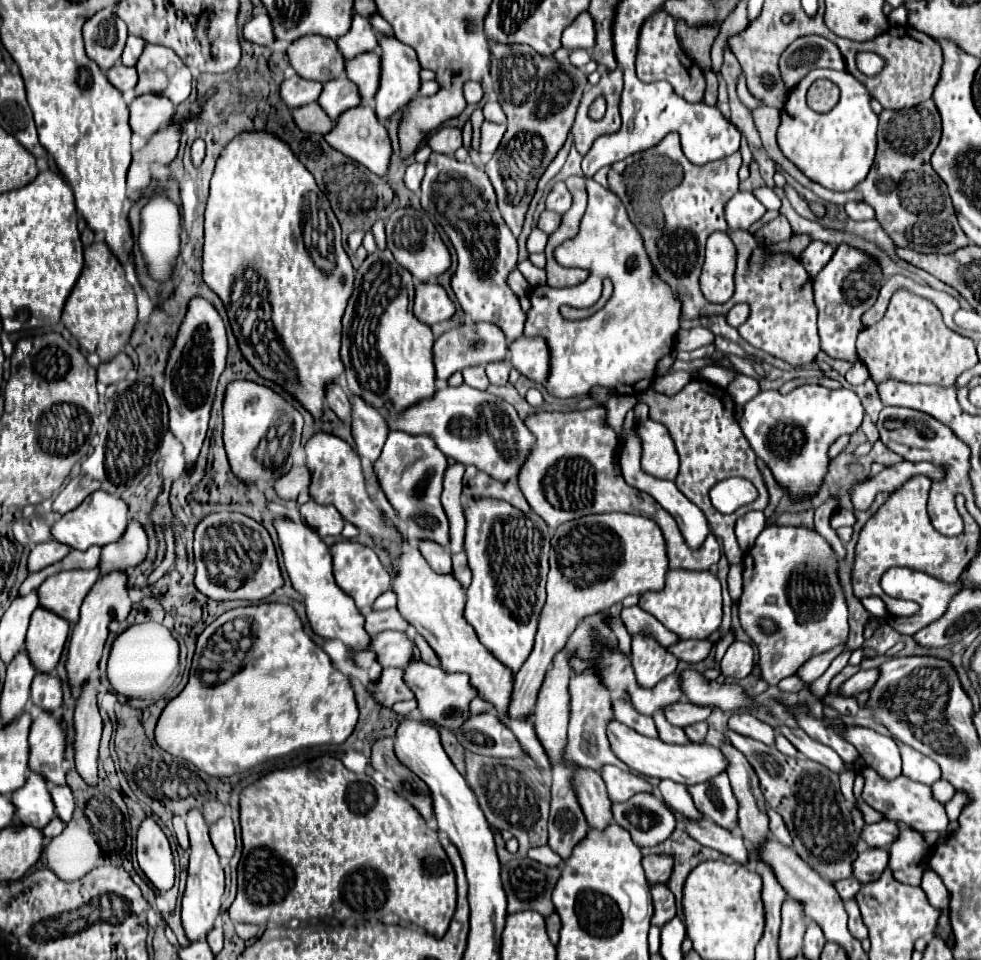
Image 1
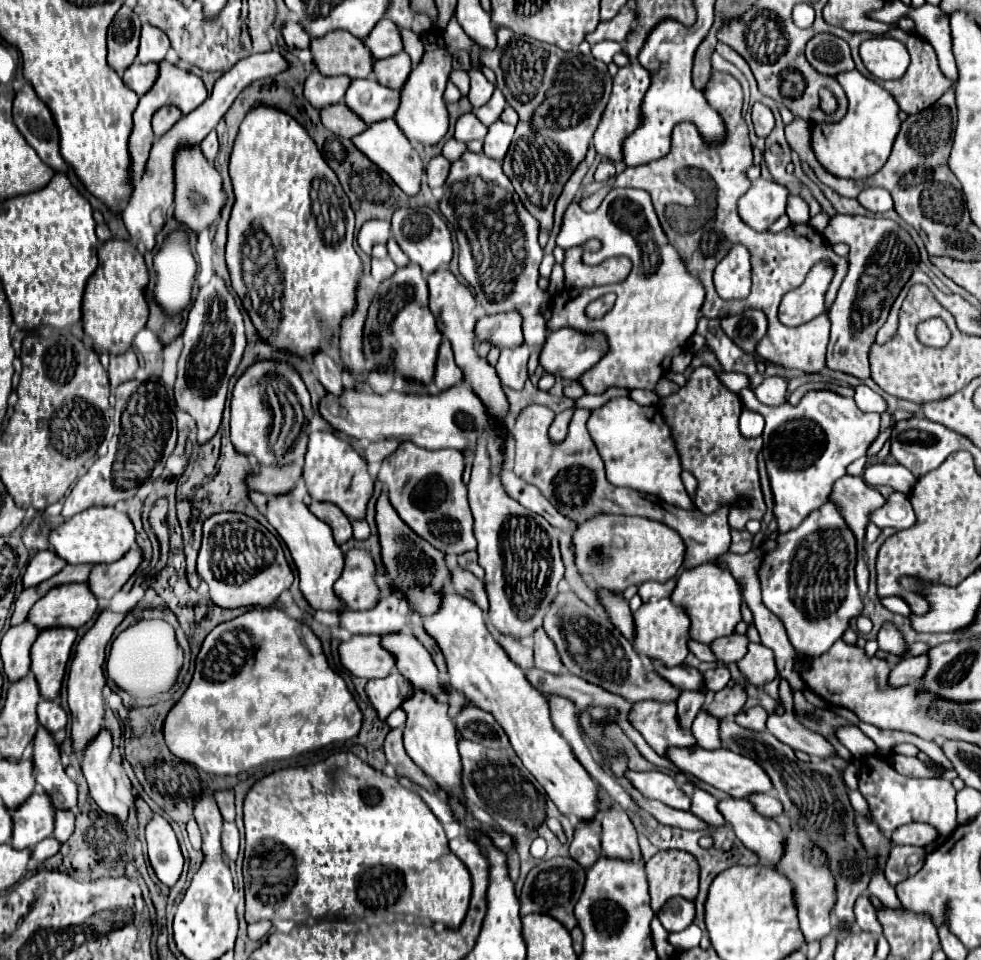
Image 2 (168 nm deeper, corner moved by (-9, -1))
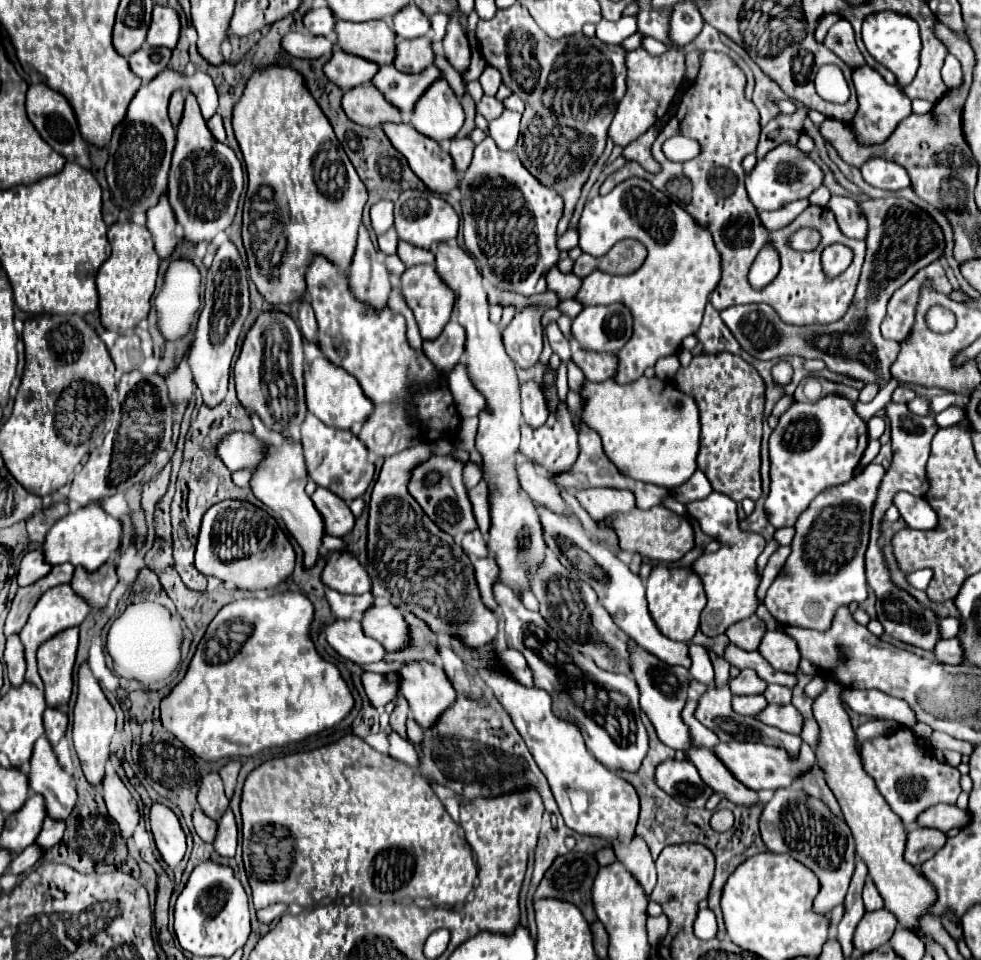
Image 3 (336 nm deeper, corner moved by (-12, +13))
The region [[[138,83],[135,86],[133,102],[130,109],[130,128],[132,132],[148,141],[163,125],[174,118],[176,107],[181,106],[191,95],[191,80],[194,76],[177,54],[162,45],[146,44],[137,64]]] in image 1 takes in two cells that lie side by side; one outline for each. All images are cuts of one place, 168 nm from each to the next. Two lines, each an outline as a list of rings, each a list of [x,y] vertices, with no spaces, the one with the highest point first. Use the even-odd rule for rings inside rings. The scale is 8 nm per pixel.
[[[146,44],[136,68],[136,97],[140,94],[160,94],[168,97],[174,107],[178,107],[191,95],[191,80],[194,73],[170,48]]]
[[[140,94],[133,99],[128,108],[132,132],[140,135],[145,141],[148,141],[176,114],[173,102],[160,94]]]

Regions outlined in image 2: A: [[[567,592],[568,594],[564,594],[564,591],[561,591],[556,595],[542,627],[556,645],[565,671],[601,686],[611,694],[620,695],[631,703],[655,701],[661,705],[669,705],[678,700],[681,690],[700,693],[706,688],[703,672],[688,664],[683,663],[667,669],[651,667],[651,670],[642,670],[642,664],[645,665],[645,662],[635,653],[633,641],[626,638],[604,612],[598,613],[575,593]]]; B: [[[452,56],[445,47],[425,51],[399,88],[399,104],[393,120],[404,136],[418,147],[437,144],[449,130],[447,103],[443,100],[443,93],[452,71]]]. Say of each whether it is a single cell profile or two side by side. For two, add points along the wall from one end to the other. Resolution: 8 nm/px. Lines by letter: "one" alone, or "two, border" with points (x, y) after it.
A: two, border (653, 669), (664, 676), (680, 691)
B: one

